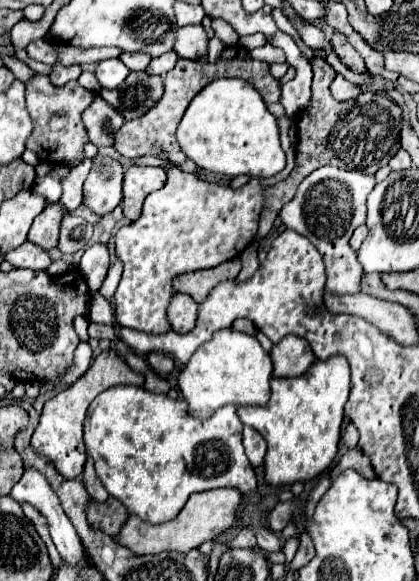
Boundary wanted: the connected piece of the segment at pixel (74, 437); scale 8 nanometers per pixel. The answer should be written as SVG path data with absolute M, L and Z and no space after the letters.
M103 350L91 364L91 368L87 370L87 374L83 374L83 378L79 382L75 382L73 386L69 386L67 390L61 390L59 394L55 394L51 400L45 402L41 418L39 418L39 426L33 432L31 438L31 446L37 454L47 456L55 468L59 470L59 474L67 480L77 478L83 472L83 464L85 464L85 444L83 444L83 420L85 420L85 412L89 408L89 404L93 402L95 396L99 396L103 390L117 386L117 384L135 384L135 386L143 386L145 378L139 372L133 372L127 362L123 362L113 350Z

